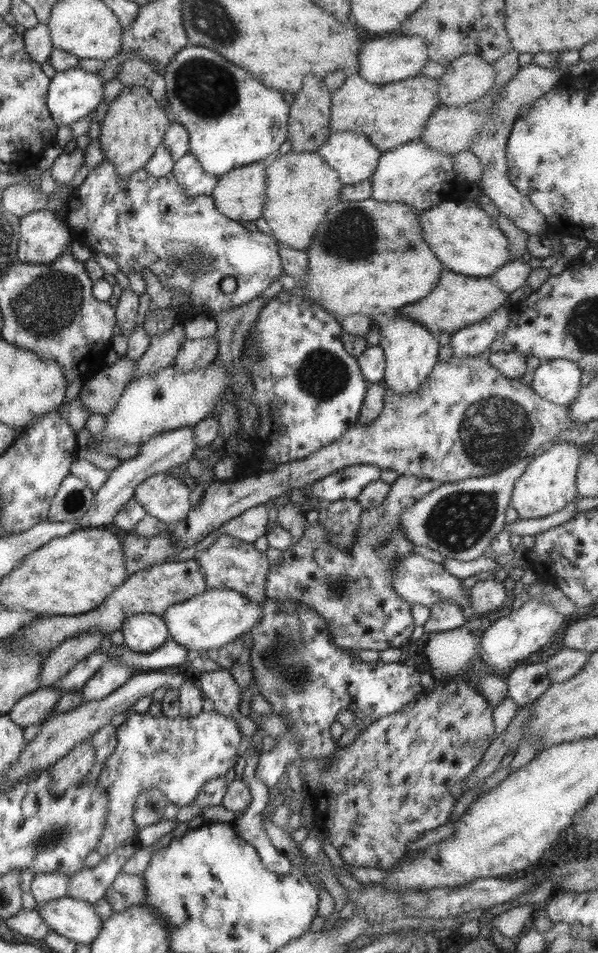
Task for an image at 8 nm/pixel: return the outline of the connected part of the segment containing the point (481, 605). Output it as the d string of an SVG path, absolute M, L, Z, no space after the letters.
M477 580L470 588L470 602L476 613L490 613L509 603L512 594L506 591L503 581Z

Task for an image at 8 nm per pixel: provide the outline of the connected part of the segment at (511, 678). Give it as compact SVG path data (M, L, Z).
M522 662L505 676L509 696L519 707L540 699L552 683L544 663Z

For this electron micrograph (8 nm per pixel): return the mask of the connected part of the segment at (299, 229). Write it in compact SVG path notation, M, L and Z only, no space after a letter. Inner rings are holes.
M288 151L284 155L276 154L266 164L266 196L262 218L266 220L272 230L272 236L286 247L306 251L312 244L314 233L318 225L325 220L325 214L334 205L342 202L341 190L343 184L340 182L338 173L317 152Z

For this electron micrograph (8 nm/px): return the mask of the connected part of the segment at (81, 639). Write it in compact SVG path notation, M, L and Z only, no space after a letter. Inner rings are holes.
M85 632L84 634L69 638L54 647L41 662L39 679L44 687L52 687L59 678L76 666L83 658L98 649L102 640L109 634L103 632Z

